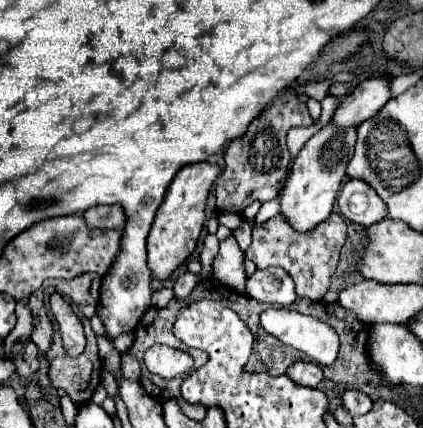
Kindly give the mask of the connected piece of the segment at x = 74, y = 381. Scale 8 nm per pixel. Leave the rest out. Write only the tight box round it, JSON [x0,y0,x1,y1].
[47,328,101,406]

